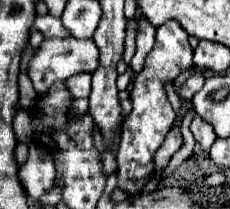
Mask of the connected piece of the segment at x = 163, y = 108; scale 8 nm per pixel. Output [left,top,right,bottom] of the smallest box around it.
[131,20,193,128]

